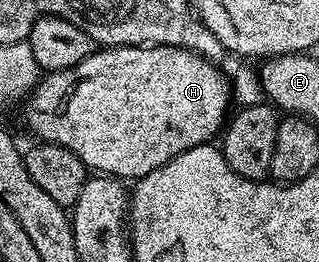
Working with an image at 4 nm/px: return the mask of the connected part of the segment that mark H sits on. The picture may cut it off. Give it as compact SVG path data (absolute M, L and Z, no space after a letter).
M119 45L117 47L102 47L90 54L88 59L76 63L76 67L71 69L61 69L58 73L47 72L39 80L34 92L30 94L25 102L26 125L35 133L37 140L42 143L68 147L68 151L75 153L82 162L86 164L87 170L97 171L102 175L109 175L119 179L137 179L164 167L176 155L188 151L192 147L200 147L213 142L219 136L224 122L227 120L228 112L226 108L231 108L231 82L227 74L222 74L218 70L219 66L215 62L194 53L191 49L177 49L167 45Z

